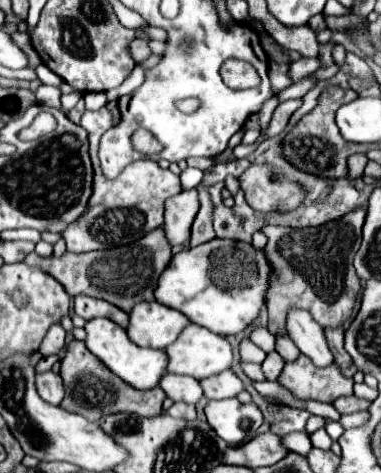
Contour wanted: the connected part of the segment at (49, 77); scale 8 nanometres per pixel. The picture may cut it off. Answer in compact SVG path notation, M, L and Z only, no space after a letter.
M41 63L35 71L44 85L59 87L64 83L63 79L53 73L44 63Z

